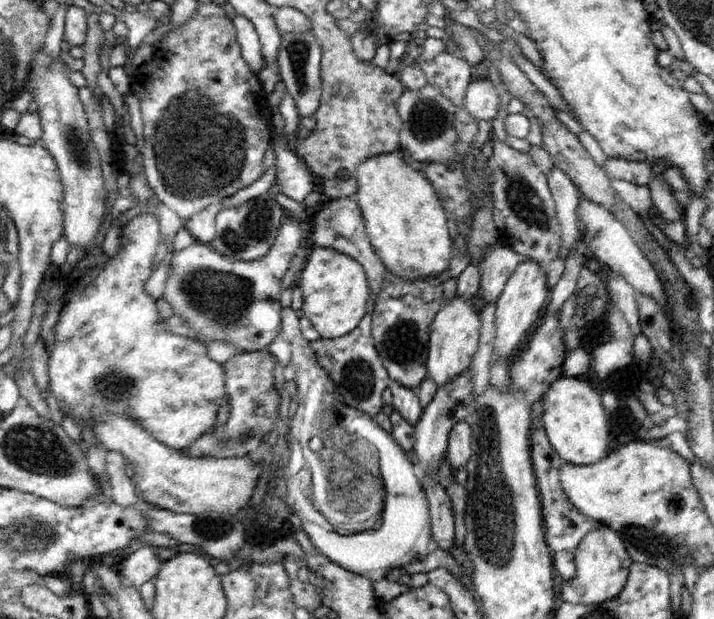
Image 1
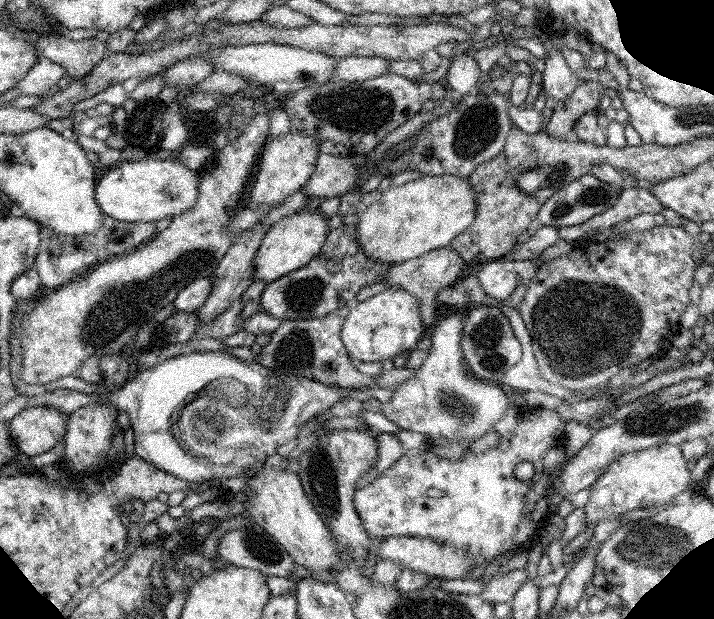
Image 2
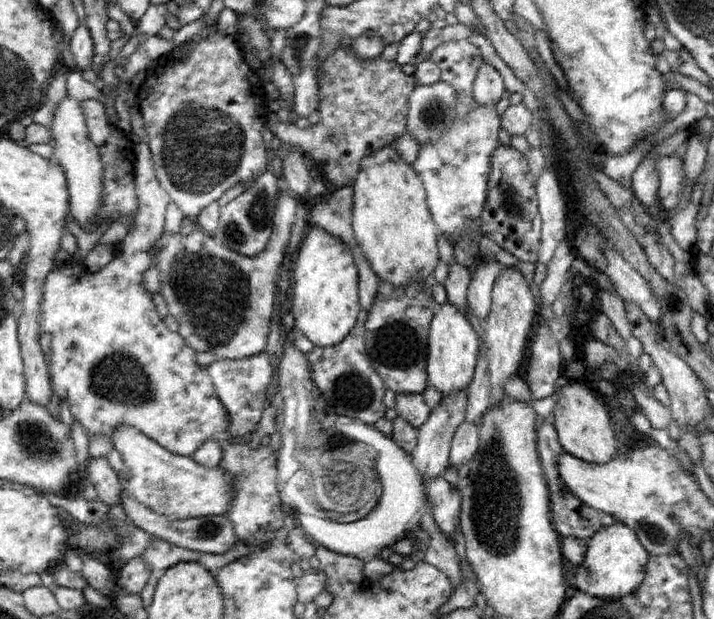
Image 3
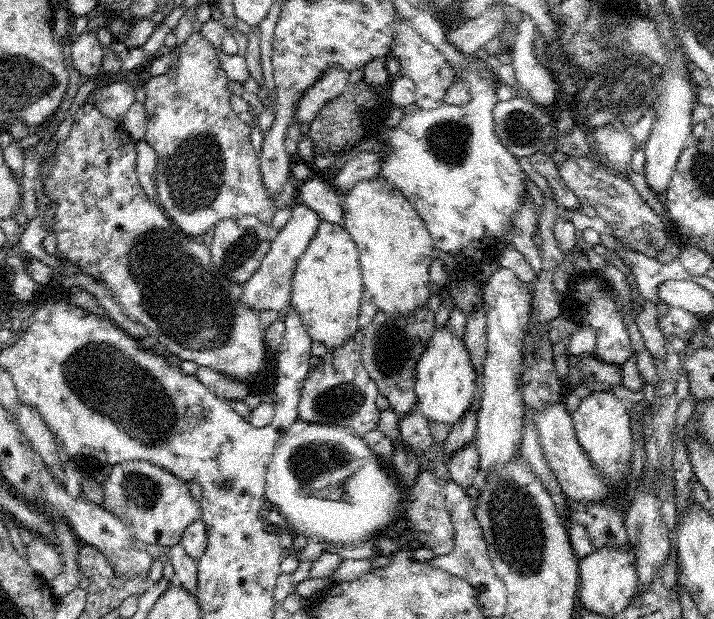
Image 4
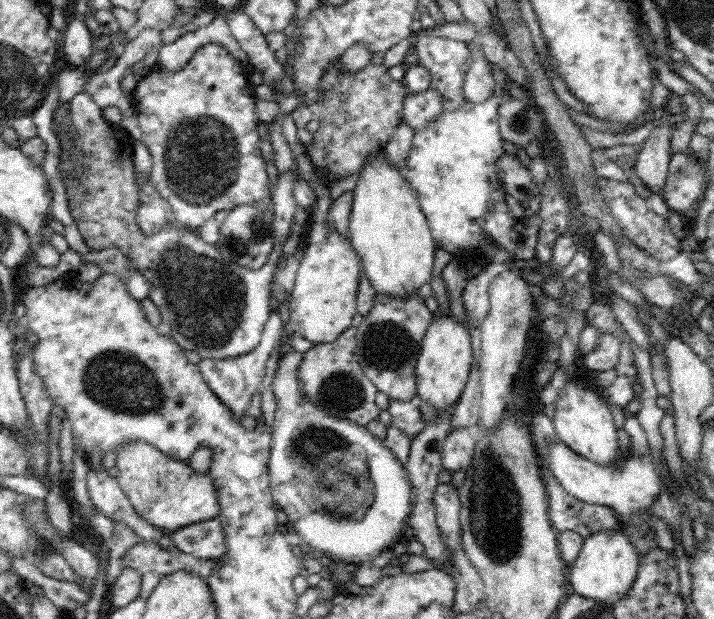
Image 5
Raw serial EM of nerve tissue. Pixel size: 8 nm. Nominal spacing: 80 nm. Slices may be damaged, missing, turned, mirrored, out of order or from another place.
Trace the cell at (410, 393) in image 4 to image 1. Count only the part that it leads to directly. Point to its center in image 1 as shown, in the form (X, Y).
(403, 316)

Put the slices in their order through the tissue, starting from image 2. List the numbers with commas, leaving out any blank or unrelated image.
2, 1, 3, 5, 4

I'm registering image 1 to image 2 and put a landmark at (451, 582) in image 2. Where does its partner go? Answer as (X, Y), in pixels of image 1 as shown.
(73, 416)

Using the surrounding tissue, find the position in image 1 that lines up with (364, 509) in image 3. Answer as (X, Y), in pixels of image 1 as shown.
(367, 520)

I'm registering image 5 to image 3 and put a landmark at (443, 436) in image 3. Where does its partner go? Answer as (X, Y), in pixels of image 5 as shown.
(439, 438)

